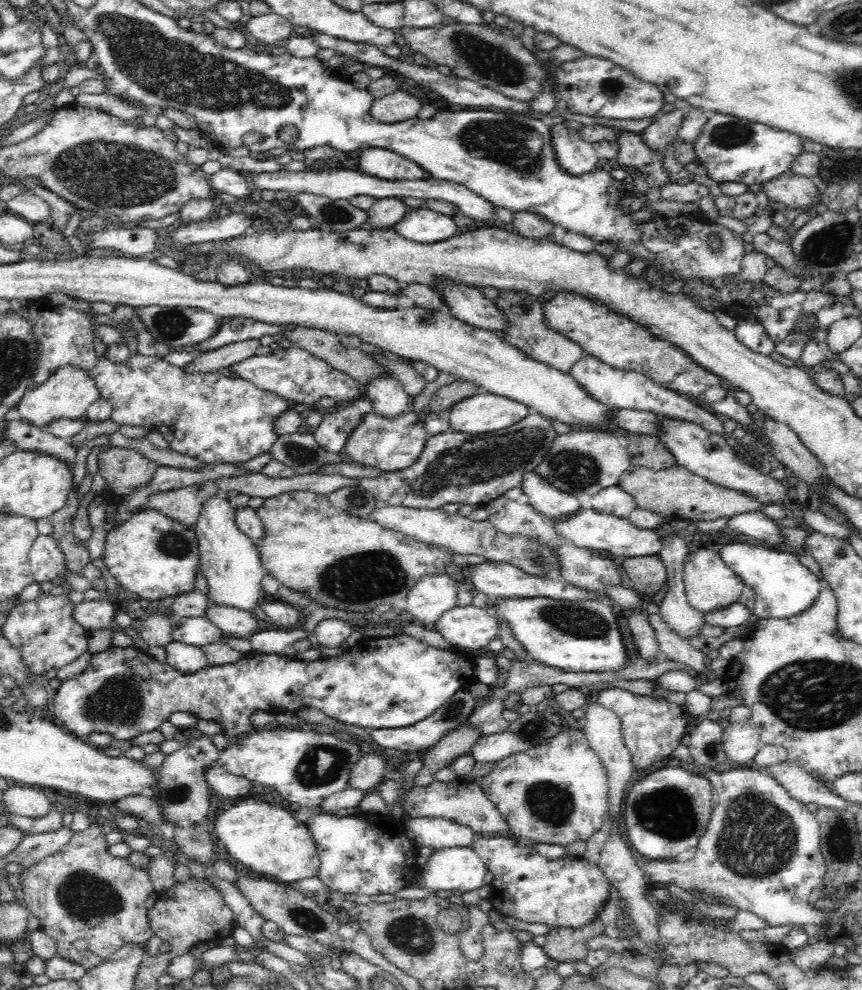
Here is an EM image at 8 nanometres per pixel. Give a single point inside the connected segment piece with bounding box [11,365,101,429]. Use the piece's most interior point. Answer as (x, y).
(70, 390)

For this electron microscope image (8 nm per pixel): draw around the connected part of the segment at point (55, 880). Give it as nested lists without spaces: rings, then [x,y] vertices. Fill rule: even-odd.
[[[94,820],[86,830],[75,832],[59,851],[41,857],[17,878],[17,885],[24,892],[25,906],[32,917],[38,916],[40,929],[56,942],[57,956],[80,964],[86,970],[108,960],[126,942],[148,942],[153,936],[145,905],[155,891],[151,876],[128,859],[114,858],[108,852],[110,844],[106,842],[106,834],[100,828],[102,826]]]

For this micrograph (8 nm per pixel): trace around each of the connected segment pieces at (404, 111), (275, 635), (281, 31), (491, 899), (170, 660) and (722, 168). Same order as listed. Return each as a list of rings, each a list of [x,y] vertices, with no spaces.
[[[398,89],[396,92],[375,98],[372,102],[371,114],[376,121],[394,124],[396,121],[409,120],[417,116],[418,110],[424,103],[414,94]]]
[[[296,627],[294,630],[267,629],[253,634],[249,640],[251,649],[265,654],[279,654],[296,658],[298,654],[293,648],[296,640],[304,640],[312,631]]]
[[[269,13],[265,16],[245,19],[246,37],[252,43],[259,43],[263,46],[276,46],[285,43],[293,33],[293,25],[284,16]]]
[[[476,833],[471,847],[485,862],[485,871],[490,871],[494,878],[491,882],[492,893],[488,897],[488,907],[495,909],[501,915],[512,916],[524,922],[538,922],[556,928],[582,928],[592,922],[604,908],[610,896],[611,882],[604,876],[598,865],[582,858],[575,858],[564,854],[557,859],[542,857],[535,845],[521,846],[511,835],[501,837],[487,837]]]
[[[170,642],[164,646],[166,664],[184,674],[194,674],[202,668],[208,668],[206,654],[199,646],[190,646],[182,642]]]
[[[713,113],[693,145],[696,162],[706,168],[709,178],[718,183],[742,182],[750,186],[767,183],[768,180],[790,171],[794,158],[804,152],[804,139],[798,133],[775,130],[766,124],[751,122],[727,113]]]

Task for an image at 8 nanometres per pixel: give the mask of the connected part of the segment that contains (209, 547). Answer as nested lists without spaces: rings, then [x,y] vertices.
[[[218,490],[212,497],[206,498],[198,522],[192,527],[198,540],[202,574],[208,582],[210,605],[227,605],[252,613],[264,595],[260,582],[265,570],[256,542],[238,529],[238,507],[228,500],[226,494]]]

